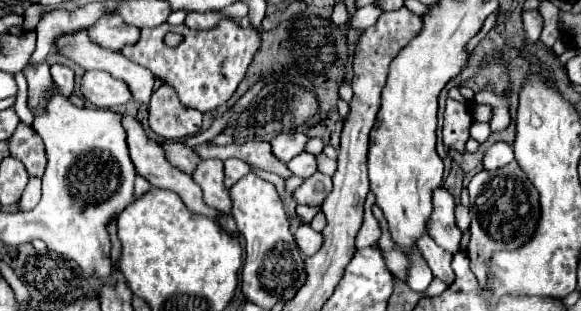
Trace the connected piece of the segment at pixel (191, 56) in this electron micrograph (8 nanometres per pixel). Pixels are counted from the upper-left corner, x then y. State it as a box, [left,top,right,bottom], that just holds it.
[121,19,261,113]

